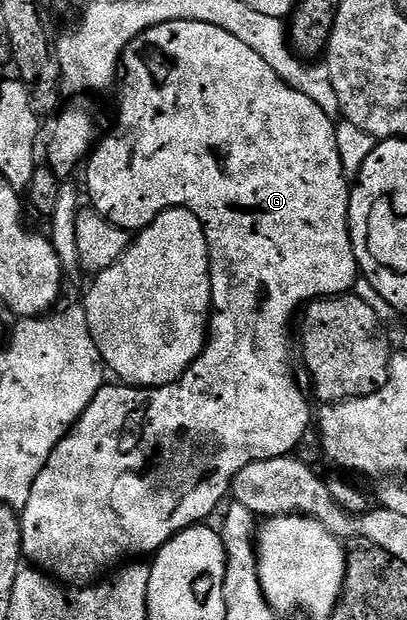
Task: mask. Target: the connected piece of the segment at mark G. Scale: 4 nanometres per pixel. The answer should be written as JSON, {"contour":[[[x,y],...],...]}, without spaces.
{"contour":[[[165,22],[161,26],[153,26],[149,30],[145,30],[145,34],[141,34],[137,38],[133,38],[133,42],[129,42],[129,46],[123,51],[123,59],[121,61],[121,87],[118,89],[118,92],[119,117],[115,120],[116,128],[108,134],[107,141],[104,142],[103,140],[102,143],[91,152],[85,164],[85,169],[87,168],[87,192],[91,195],[91,200],[89,200],[90,207],[97,209],[105,218],[109,218],[109,222],[113,222],[117,226],[128,230],[148,228],[161,213],[170,208],[188,208],[193,214],[197,214],[197,218],[205,230],[205,238],[209,246],[209,258],[211,259],[211,322],[209,325],[209,339],[207,344],[203,347],[203,352],[192,362],[189,366],[189,370],[185,370],[185,374],[180,380],[173,382],[169,386],[161,386],[160,388],[133,388],[122,382],[108,383],[95,395],[91,405],[83,411],[79,421],[77,421],[77,423],[72,426],[71,431],[67,433],[67,437],[55,447],[53,454],[49,458],[49,462],[41,470],[41,474],[37,474],[37,478],[33,482],[33,490],[29,494],[29,502],[21,509],[21,519],[23,521],[23,554],[34,567],[50,574],[54,579],[67,586],[94,585],[100,577],[110,573],[116,566],[122,565],[128,558],[143,558],[146,552],[148,552],[148,554],[158,552],[159,549],[164,548],[177,533],[183,532],[186,528],[194,528],[202,525],[204,521],[206,521],[203,520],[206,516],[213,515],[215,511],[218,513],[220,511],[219,503],[225,498],[228,499],[232,482],[237,478],[237,474],[241,470],[245,470],[245,466],[249,466],[253,462],[268,460],[269,458],[290,456],[296,451],[294,448],[302,442],[303,435],[305,435],[310,428],[312,431],[313,408],[311,412],[311,404],[307,401],[307,396],[303,393],[302,386],[295,381],[295,368],[291,365],[291,344],[293,348],[293,324],[291,328],[291,319],[293,319],[294,316],[296,319],[300,309],[310,304],[312,300],[321,300],[329,296],[342,296],[350,293],[352,289],[354,289],[355,281],[360,279],[361,276],[359,263],[355,261],[355,255],[353,254],[351,231],[347,225],[349,202],[351,201],[351,188],[349,187],[349,178],[343,173],[343,167],[341,166],[341,150],[337,146],[337,134],[335,133],[337,127],[336,121],[329,114],[325,114],[325,110],[321,110],[321,106],[317,106],[317,102],[313,102],[313,98],[301,94],[301,90],[297,90],[293,86],[286,84],[285,81],[275,73],[273,66],[269,66],[269,62],[265,62],[265,58],[261,58],[261,54],[257,54],[257,50],[252,50],[249,46],[245,46],[245,42],[240,42],[237,38],[233,38],[233,34],[228,34],[227,31],[221,30],[221,26],[209,26],[205,22]]]}

